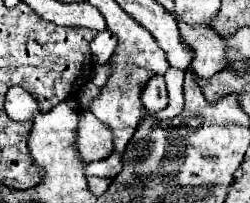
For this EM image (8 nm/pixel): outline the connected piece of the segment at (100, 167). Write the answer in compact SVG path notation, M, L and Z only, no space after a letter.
M110 154L106 160L100 162L92 162L86 166L86 176L98 176L98 178L110 178L118 176L118 172L122 170L122 154Z

